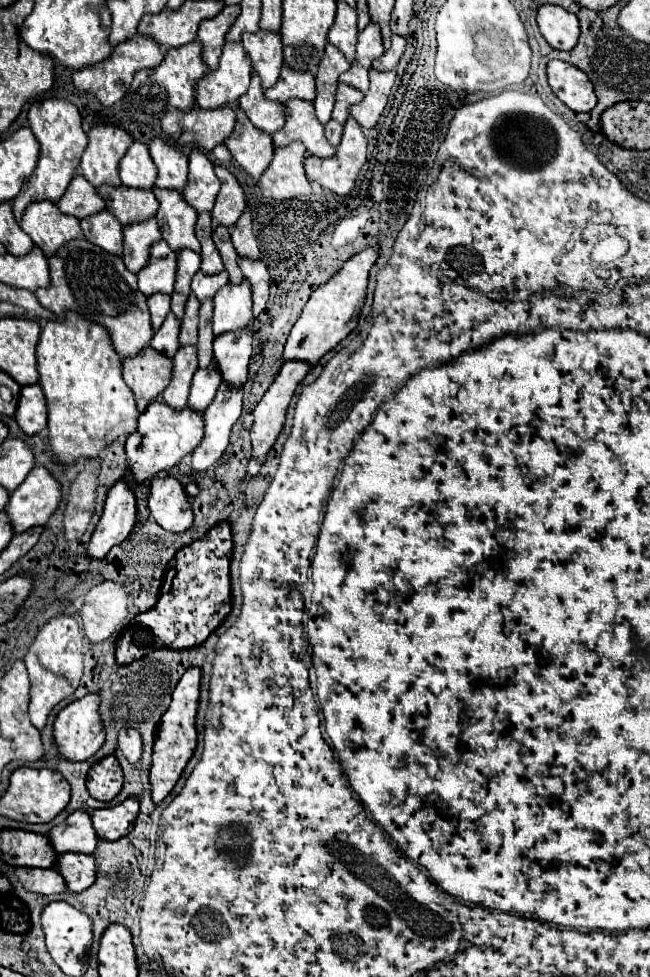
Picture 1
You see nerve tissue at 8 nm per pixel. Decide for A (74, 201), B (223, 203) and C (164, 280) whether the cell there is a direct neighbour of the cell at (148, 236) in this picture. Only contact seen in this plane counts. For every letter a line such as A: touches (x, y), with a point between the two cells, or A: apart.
A: apart
B: apart
C: touches (148, 255)

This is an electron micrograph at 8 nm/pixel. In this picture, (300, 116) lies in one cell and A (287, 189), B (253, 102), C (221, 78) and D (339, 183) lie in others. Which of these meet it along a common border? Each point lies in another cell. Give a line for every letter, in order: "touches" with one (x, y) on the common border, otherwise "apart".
A: touches (292, 142)
B: touches (284, 122)
C: apart
D: touches (323, 157)

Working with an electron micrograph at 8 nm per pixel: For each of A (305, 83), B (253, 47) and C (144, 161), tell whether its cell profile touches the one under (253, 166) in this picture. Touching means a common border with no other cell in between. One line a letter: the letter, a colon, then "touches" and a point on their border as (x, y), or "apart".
A: apart
B: apart
C: apart

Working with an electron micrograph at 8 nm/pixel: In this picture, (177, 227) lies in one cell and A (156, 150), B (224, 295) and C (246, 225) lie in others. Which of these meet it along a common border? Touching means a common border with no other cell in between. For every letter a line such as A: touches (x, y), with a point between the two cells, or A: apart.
A: touches (169, 188)
B: apart
C: apart

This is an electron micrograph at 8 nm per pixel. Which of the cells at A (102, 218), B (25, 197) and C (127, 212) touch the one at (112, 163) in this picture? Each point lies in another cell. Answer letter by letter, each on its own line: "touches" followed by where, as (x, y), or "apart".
A: apart
B: touches (83, 151)
C: touches (109, 185)

